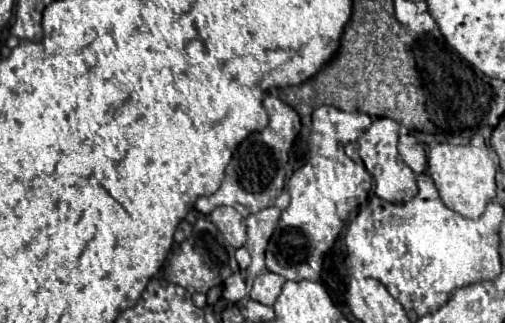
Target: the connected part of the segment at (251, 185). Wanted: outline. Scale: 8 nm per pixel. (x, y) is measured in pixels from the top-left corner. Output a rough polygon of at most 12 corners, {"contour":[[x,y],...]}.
{"contour":[[262,101],[270,123],[252,133],[222,187],[198,211],[242,215],[272,207],[284,189],[296,111]]}

